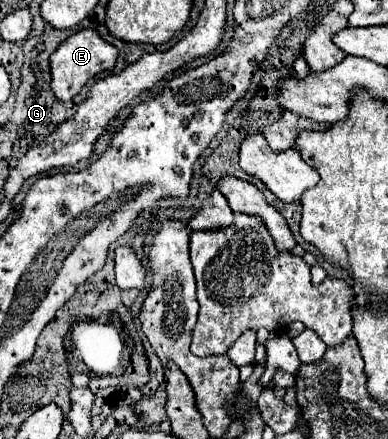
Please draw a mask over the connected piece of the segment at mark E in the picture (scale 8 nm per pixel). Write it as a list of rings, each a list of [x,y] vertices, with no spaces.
[[[79,30],[65,38],[59,48],[49,56],[49,68],[51,68],[51,90],[61,102],[69,102],[93,76],[97,76],[103,70],[113,70],[117,62],[117,48],[109,46],[101,40],[101,36],[95,30]]]

